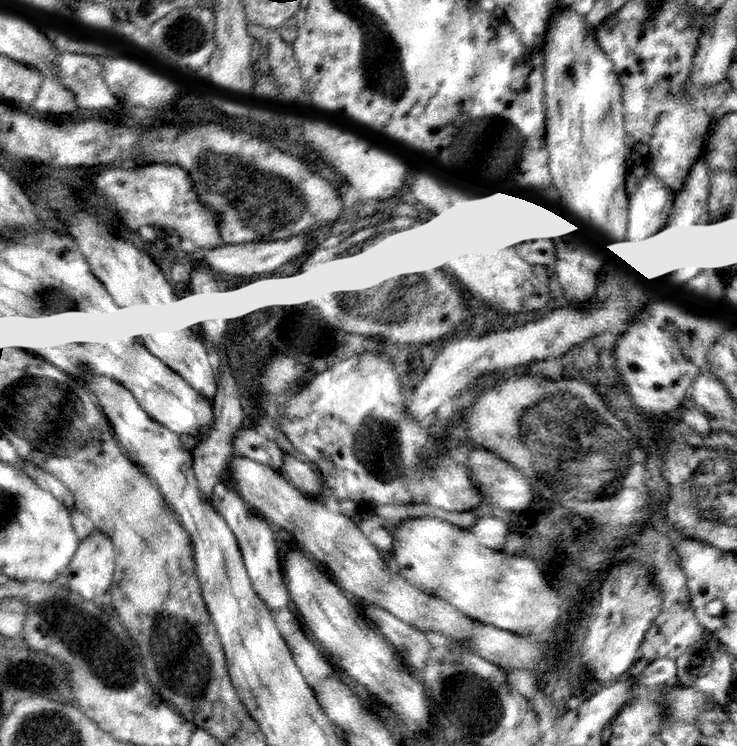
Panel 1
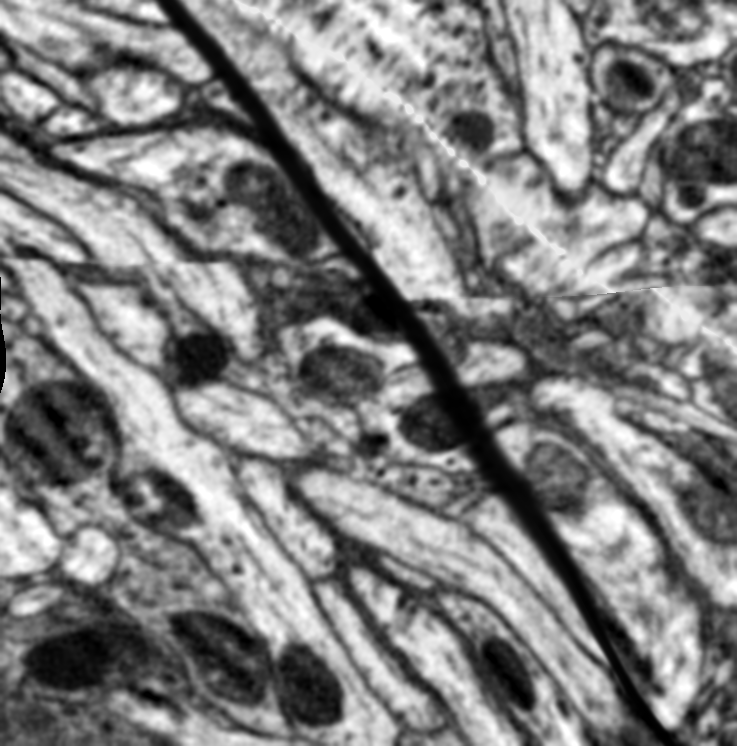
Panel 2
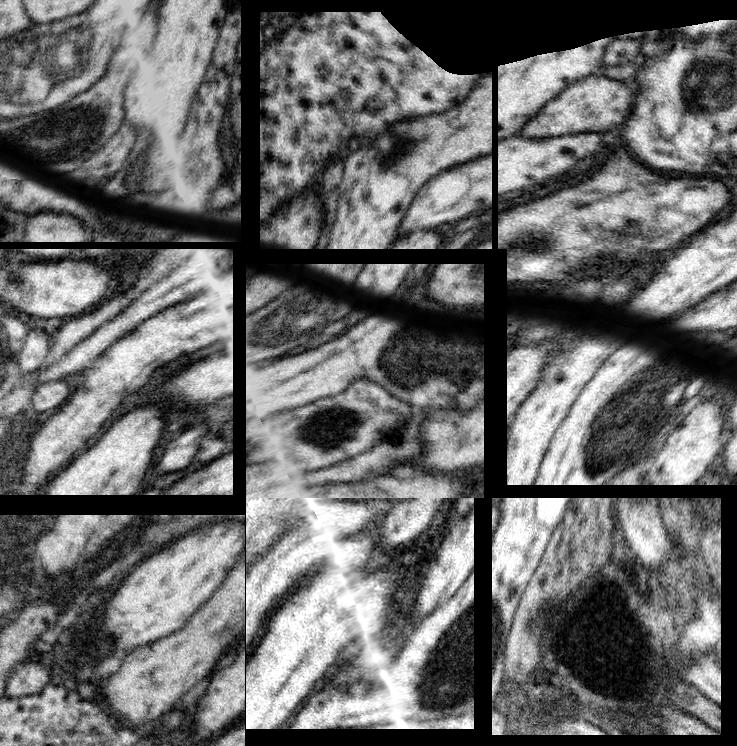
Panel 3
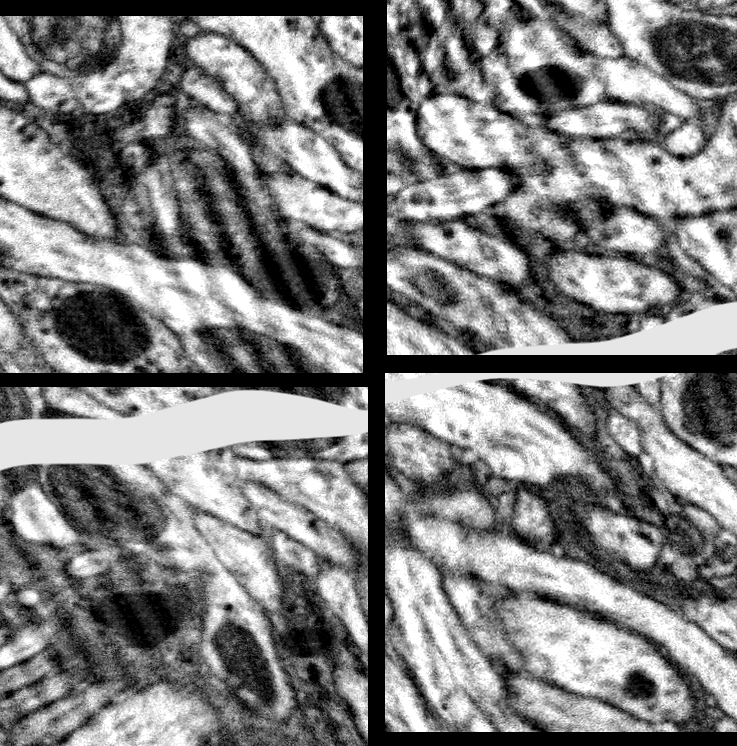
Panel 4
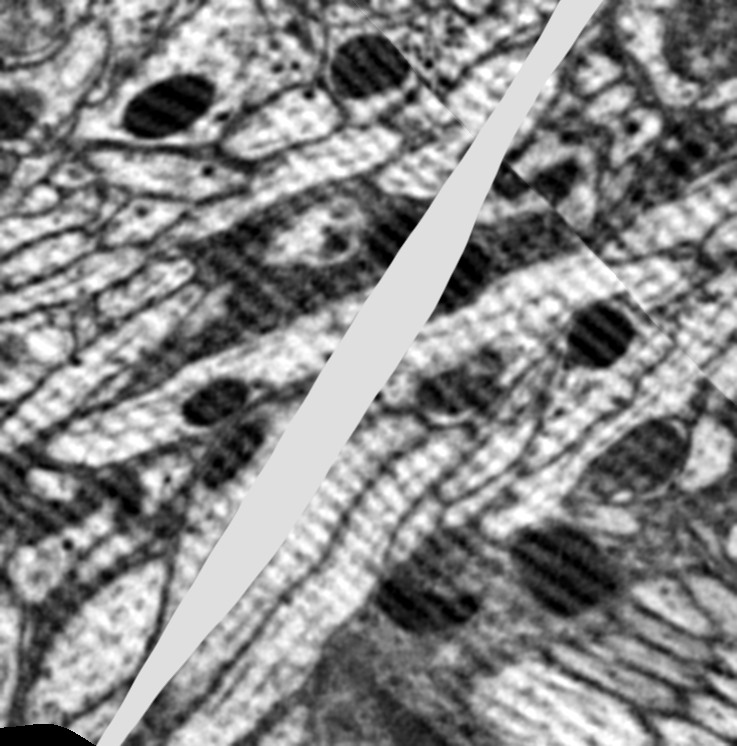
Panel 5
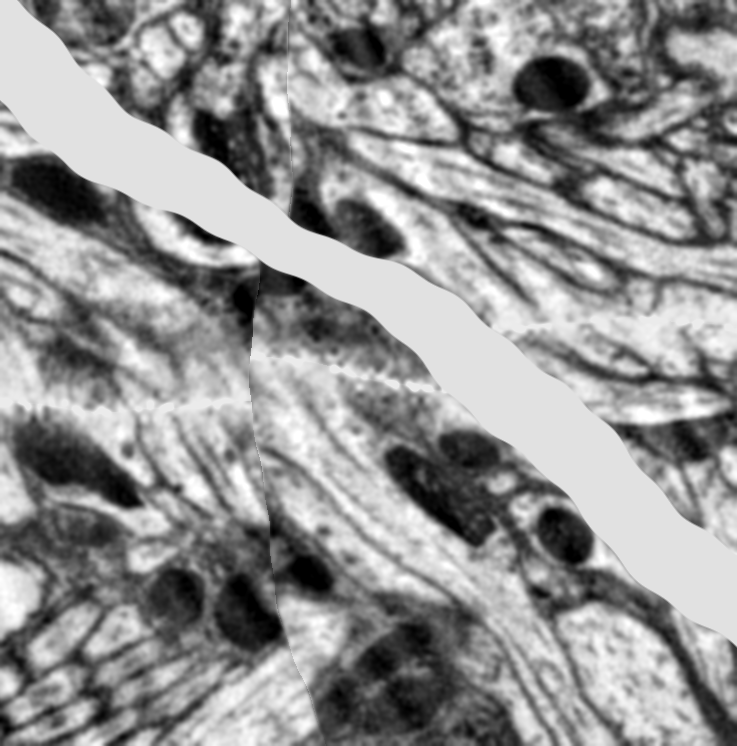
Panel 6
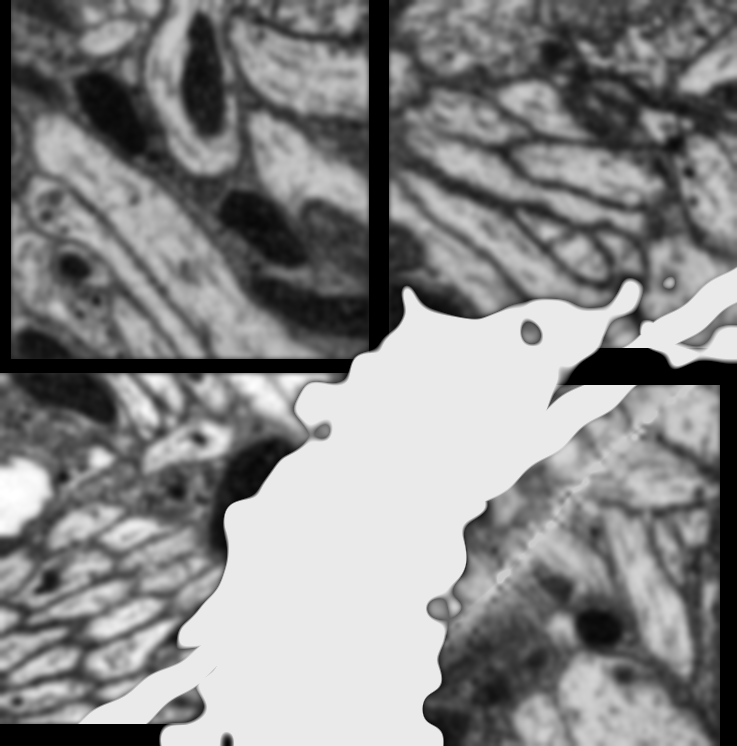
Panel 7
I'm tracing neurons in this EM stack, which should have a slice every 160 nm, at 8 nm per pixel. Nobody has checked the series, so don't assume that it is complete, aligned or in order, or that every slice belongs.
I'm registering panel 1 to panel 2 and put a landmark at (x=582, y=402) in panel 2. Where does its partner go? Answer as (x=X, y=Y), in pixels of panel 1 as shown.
(x=604, y=382)

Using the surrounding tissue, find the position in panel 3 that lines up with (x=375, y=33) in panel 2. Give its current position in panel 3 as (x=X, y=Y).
(x=355, y=81)

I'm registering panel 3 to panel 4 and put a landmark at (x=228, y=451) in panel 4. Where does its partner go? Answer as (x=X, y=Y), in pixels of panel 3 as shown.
(x=526, y=350)

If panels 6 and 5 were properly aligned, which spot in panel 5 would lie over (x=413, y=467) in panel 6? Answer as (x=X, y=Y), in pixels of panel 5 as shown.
(x=264, y=415)

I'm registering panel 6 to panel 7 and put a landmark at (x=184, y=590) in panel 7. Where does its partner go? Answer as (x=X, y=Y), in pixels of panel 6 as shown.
(x=209, y=665)

